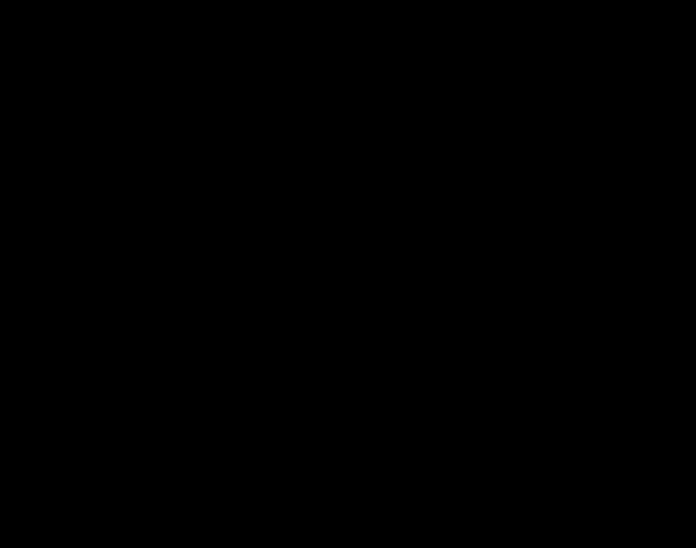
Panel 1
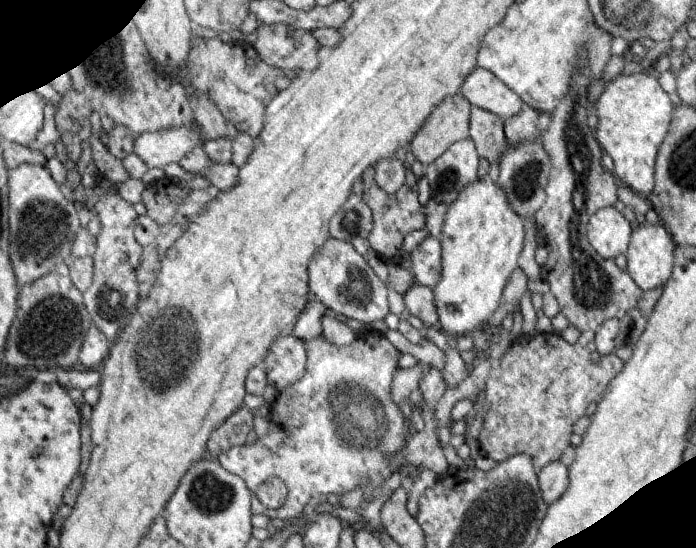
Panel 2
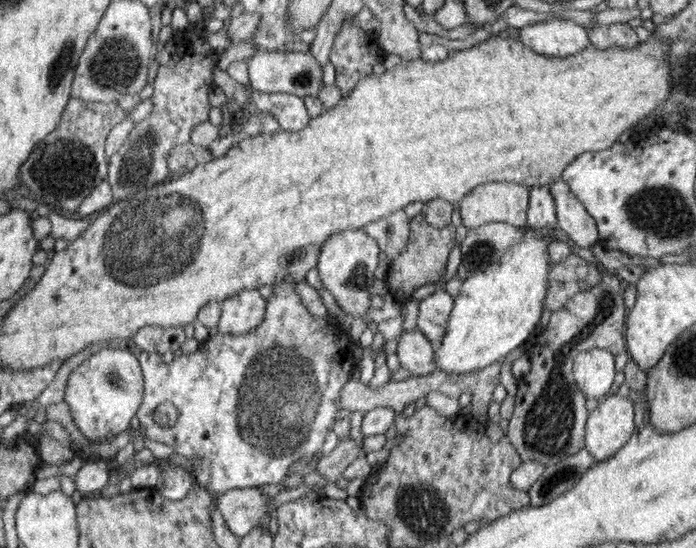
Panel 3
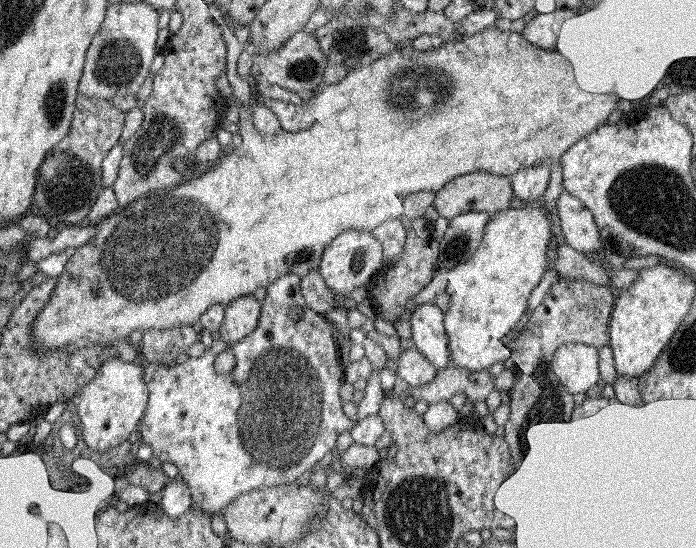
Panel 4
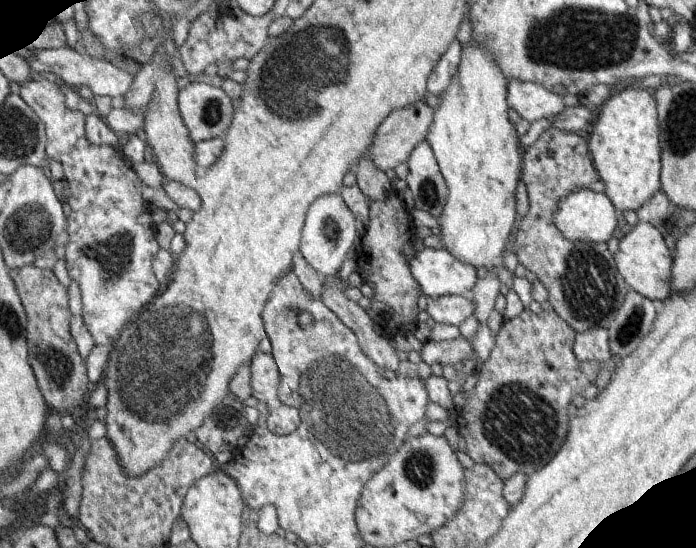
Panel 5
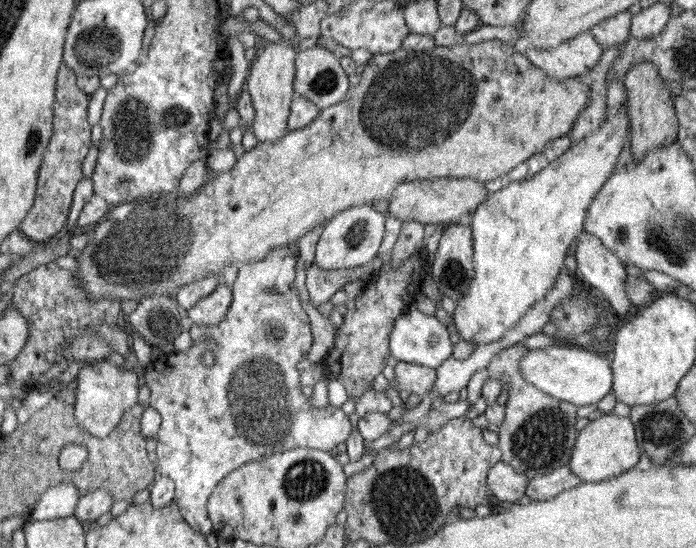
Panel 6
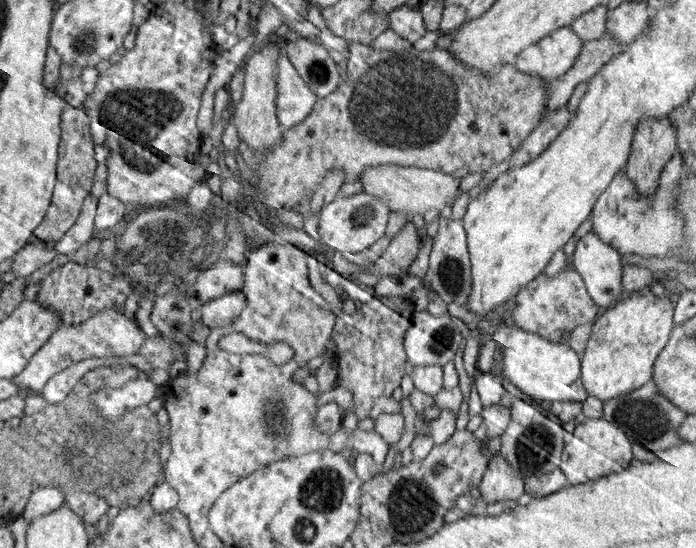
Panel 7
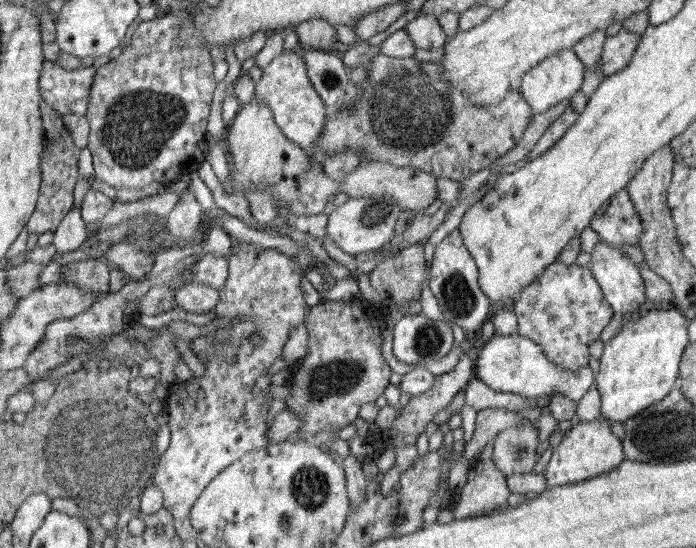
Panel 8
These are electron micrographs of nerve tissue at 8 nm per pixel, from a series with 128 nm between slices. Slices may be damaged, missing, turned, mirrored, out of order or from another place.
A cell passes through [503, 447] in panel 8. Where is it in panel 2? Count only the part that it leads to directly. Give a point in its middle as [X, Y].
[590, 289]

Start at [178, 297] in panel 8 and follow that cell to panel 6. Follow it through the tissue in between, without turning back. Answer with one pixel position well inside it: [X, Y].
[210, 311]

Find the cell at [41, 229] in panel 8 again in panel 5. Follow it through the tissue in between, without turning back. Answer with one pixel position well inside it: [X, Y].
[61, 370]

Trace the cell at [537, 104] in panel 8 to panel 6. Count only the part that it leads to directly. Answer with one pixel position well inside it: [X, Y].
[575, 57]

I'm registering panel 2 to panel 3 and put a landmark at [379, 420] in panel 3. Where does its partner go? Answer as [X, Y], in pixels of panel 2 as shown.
[445, 382]

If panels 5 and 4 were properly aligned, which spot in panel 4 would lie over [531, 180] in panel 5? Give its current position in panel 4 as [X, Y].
[543, 303]

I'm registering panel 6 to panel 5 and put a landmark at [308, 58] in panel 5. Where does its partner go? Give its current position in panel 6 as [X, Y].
[431, 89]

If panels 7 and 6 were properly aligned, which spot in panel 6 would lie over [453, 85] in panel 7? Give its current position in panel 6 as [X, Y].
[466, 88]

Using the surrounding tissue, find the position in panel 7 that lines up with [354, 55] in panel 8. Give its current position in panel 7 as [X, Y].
[342, 51]

